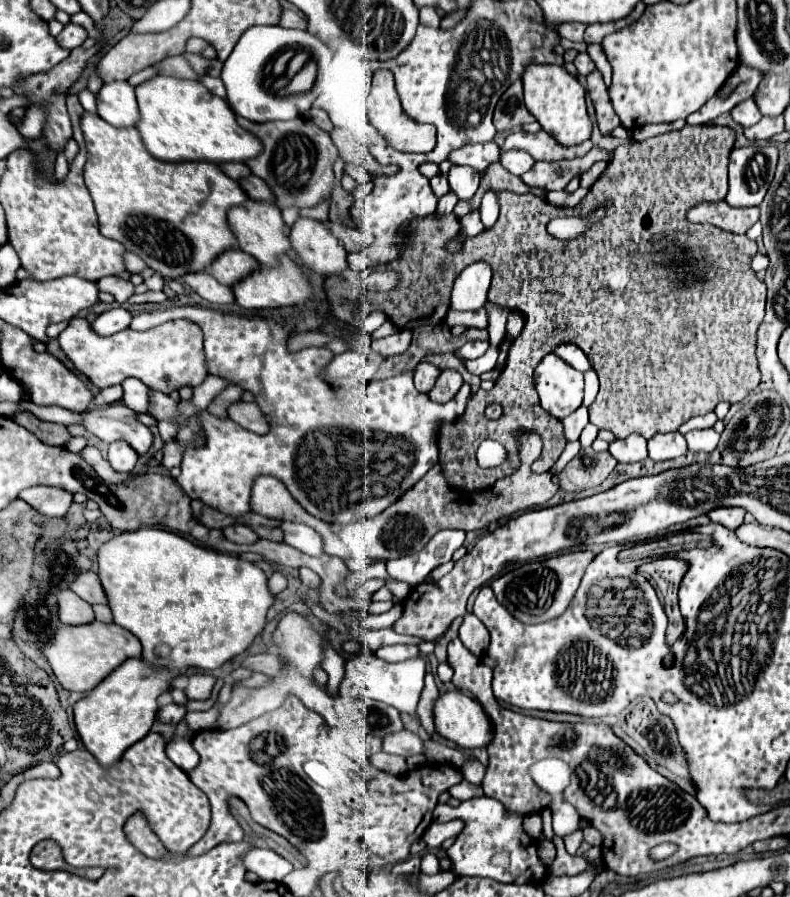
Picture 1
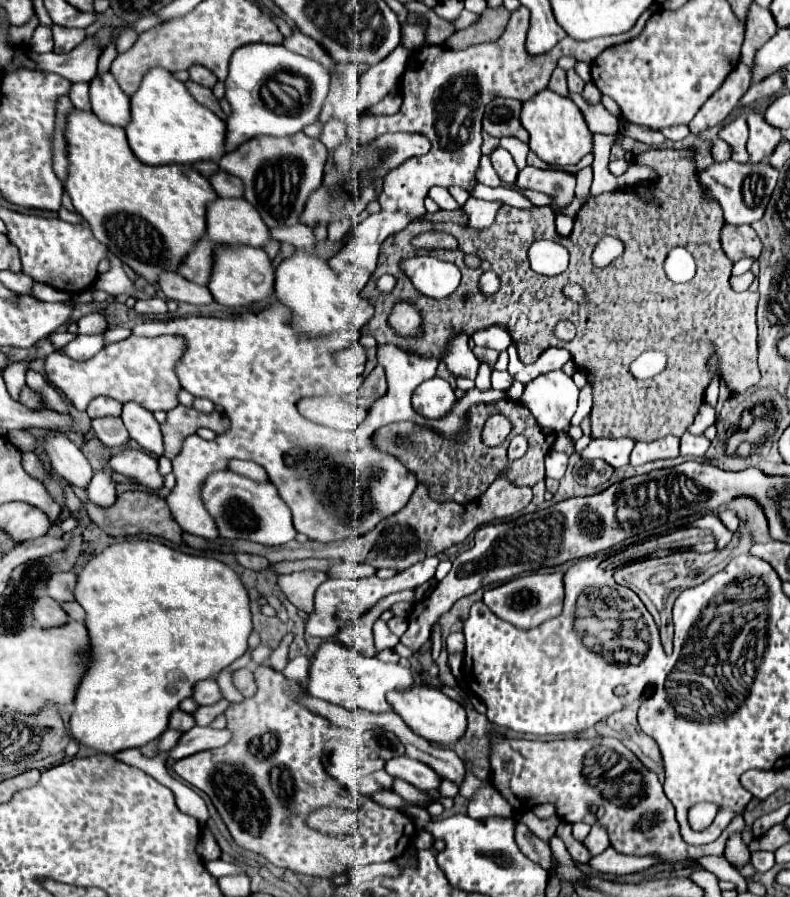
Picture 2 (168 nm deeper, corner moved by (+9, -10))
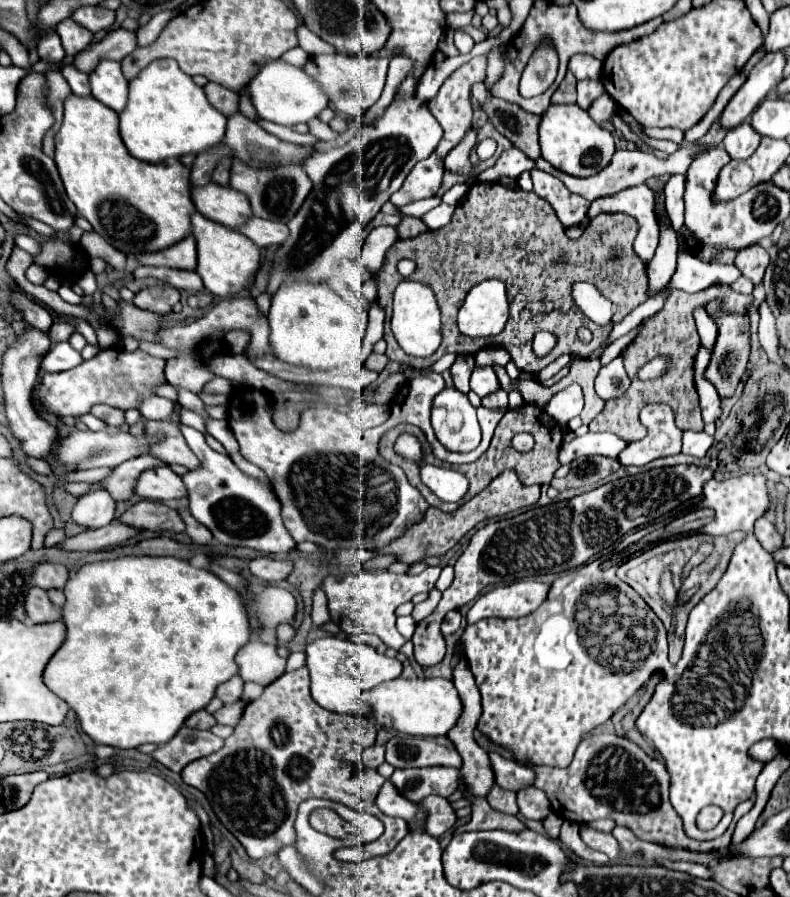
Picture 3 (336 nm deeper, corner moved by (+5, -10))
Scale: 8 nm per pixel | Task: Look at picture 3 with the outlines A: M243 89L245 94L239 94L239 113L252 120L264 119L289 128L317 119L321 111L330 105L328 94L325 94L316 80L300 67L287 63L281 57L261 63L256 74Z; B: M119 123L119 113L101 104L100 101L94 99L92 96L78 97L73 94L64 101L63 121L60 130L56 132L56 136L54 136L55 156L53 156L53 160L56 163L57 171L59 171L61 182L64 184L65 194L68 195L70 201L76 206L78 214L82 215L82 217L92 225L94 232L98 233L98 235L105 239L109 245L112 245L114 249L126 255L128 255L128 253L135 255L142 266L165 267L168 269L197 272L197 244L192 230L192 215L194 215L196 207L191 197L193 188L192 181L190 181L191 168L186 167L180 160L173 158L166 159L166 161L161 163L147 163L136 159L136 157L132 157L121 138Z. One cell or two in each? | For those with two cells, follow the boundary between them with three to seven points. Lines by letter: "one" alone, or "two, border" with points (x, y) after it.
A: two, border (245, 94), (255, 108), (259, 118)
B: two, border (192, 234), (184, 236), (162, 250), (135, 255)

